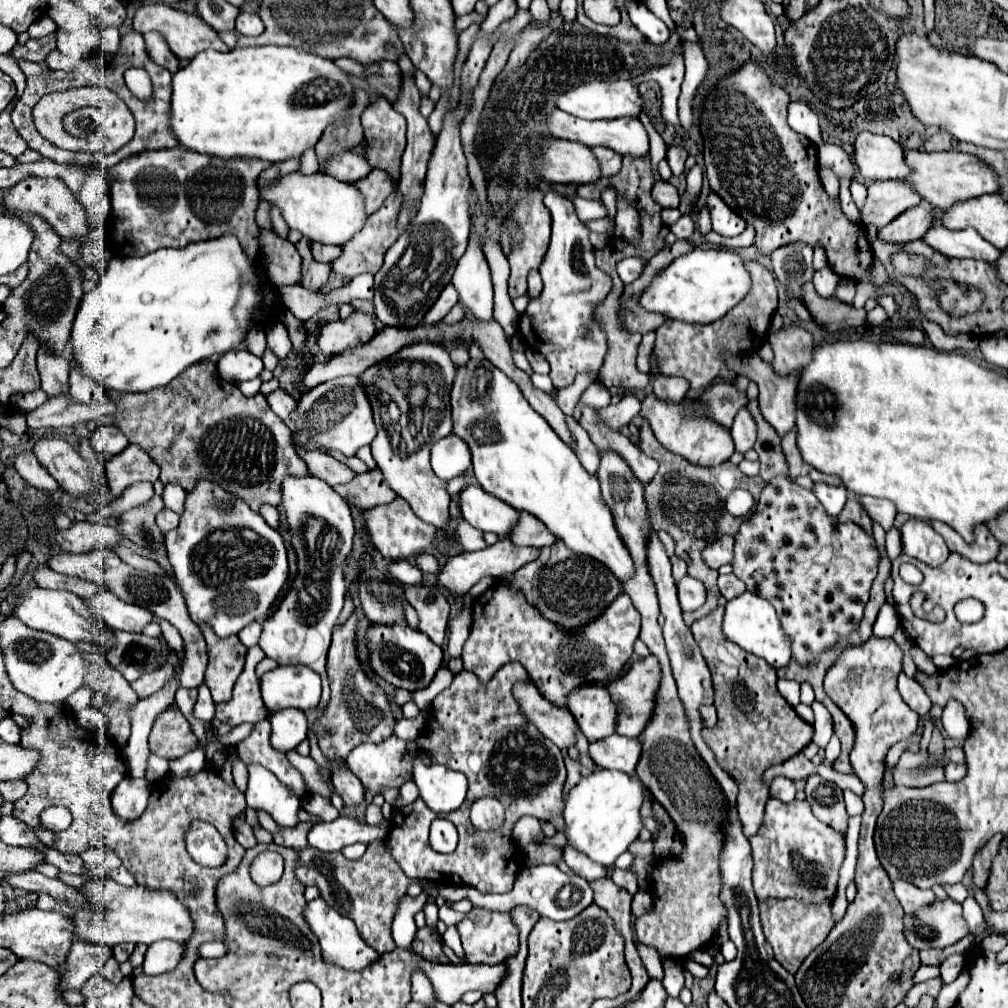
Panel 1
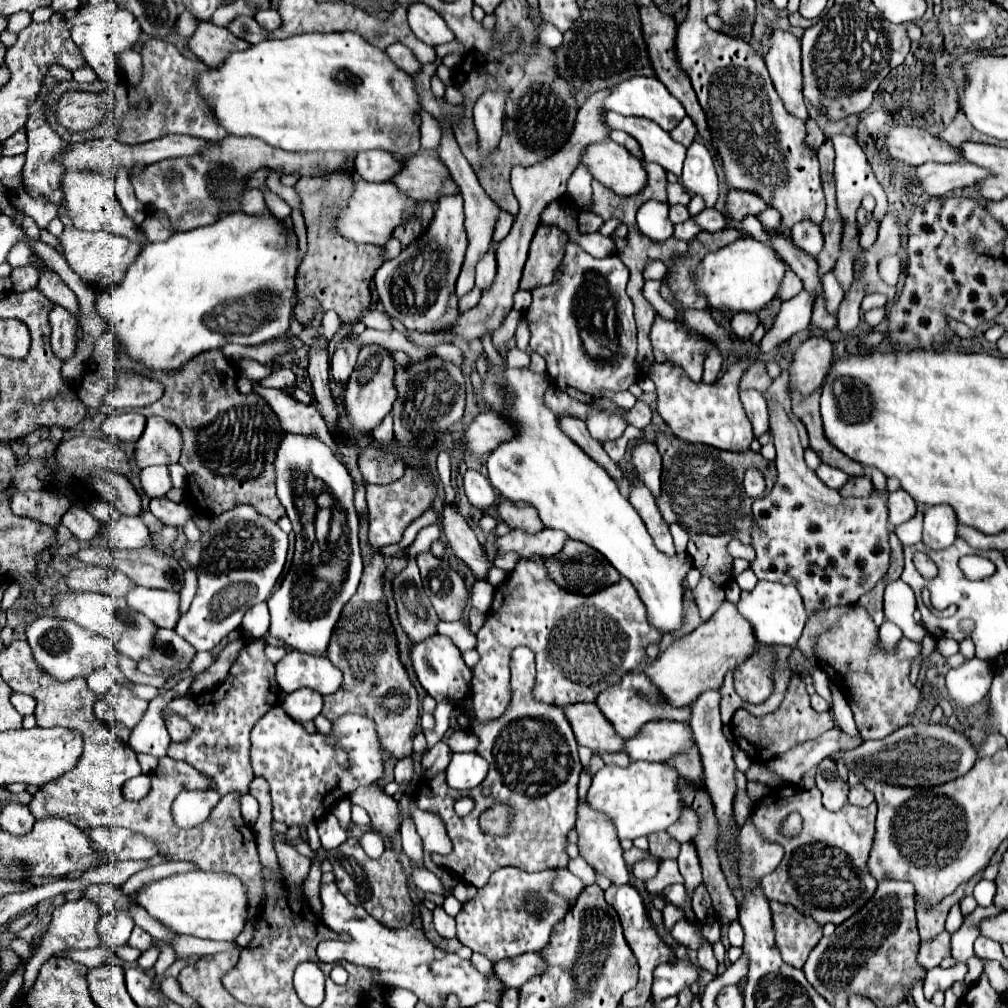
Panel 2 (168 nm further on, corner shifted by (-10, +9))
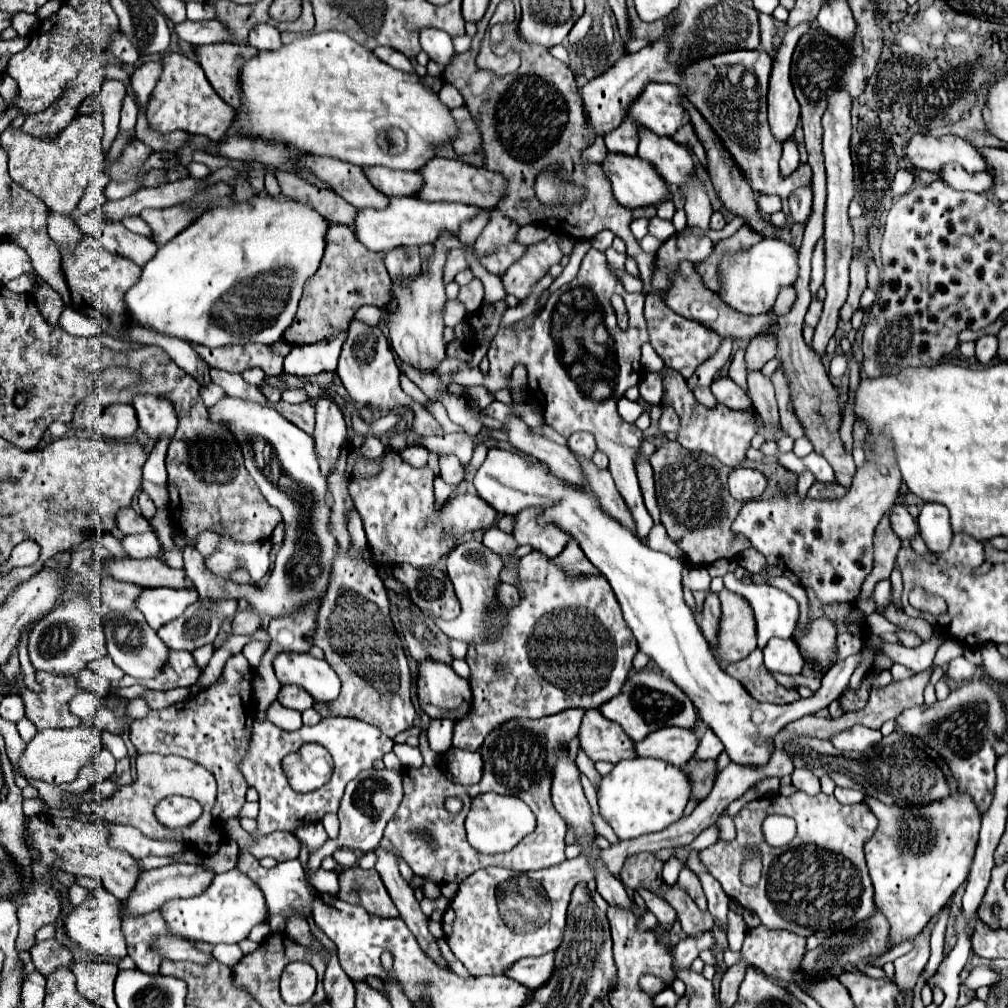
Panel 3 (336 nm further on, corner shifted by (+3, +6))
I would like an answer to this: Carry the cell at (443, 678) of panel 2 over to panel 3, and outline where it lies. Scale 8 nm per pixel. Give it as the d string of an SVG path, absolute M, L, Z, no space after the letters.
M421 663L417 679L419 705L431 719L459 721L471 709L469 681L443 663Z

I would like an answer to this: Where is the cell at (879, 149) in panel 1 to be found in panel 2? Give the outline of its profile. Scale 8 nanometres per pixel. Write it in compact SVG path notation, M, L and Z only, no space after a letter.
M894 126L884 134L884 148L892 160L904 166L920 166L926 162L956 162L960 160L954 146L938 142L922 128Z

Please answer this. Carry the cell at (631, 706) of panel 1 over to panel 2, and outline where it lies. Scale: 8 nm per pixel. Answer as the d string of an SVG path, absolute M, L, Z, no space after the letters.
M726 600L708 622L702 622L694 632L676 638L654 662L644 668L644 674L660 690L664 700L672 704L672 708L682 708L702 692L720 688L724 674L746 662L754 644L756 640L752 640L752 628L748 628L748 622L736 612L736 606Z

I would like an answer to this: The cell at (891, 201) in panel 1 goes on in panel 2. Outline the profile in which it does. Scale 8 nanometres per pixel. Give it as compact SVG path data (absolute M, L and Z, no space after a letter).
M928 162L916 168L916 182L928 196L946 196L948 192L974 186L984 178L984 170L974 164Z

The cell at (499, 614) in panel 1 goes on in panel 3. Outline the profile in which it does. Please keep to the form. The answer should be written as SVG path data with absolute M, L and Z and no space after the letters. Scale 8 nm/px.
M533 551L521 557L519 593L521 603L507 609L507 623L495 645L469 645L467 663L471 667L469 683L473 691L473 705L469 715L453 727L453 747L457 749L477 751L495 727L511 719L539 719L571 707L601 707L619 695L633 667L631 661L637 653L637 643L623 615L619 615L619 603L615 603L615 595L611 595L611 587L607 587L607 579L603 579L603 575L569 577L547 555Z

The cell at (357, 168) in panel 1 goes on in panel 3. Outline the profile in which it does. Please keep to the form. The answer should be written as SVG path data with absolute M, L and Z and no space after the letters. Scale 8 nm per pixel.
M367 167L367 179L387 197L417 197L423 187L423 177L411 171L395 171L389 167Z

